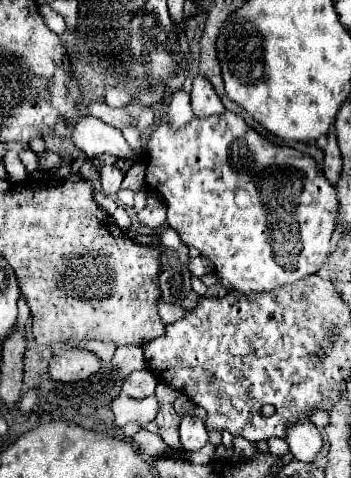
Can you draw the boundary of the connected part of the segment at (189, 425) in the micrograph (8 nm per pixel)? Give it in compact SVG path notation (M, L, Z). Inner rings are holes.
M187 416L181 422L181 446L183 446L183 450L195 452L195 450L203 448L207 444L207 438L209 438L209 434L207 434L207 428L205 428L201 418Z

